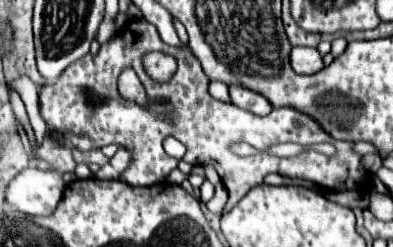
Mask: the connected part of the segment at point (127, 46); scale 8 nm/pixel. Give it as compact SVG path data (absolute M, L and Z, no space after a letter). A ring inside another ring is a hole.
M144 17L132 21L128 19L126 27L122 27L120 33L102 43L96 55L84 55L74 65L66 67L56 83L40 87L40 115L50 127L50 135L58 137L58 143L64 147L86 153L114 143L128 149L132 153L132 161L122 179L132 187L150 187L162 183L168 173L176 169L178 159L168 157L162 147L164 137L176 137L186 145L186 155L182 157L182 161L190 165L210 163L224 181L230 199L220 215L228 213L232 205L236 205L240 197L244 197L252 187L260 185L268 173L300 177L328 191L362 191L366 187L368 173L360 165L360 155L352 153L352 143L334 141L330 135L322 133L322 129L318 129L318 125L314 125L310 117L302 117L302 113L294 113L294 109L274 109L268 117L254 117L252 113L246 113L236 105L216 101L208 93L208 83L210 79L202 71L200 61L194 57L188 45L170 47L160 39L158 29ZM154 49L178 57L176 77L166 83L150 81L150 77L146 77L142 69L142 53ZM128 65L136 71L146 89L148 101L144 109L118 93L118 75ZM232 143L250 143L260 151L252 157L238 157L230 151ZM276 143L330 143L336 153L328 157L316 151L304 151L298 157L282 159L262 151Z

